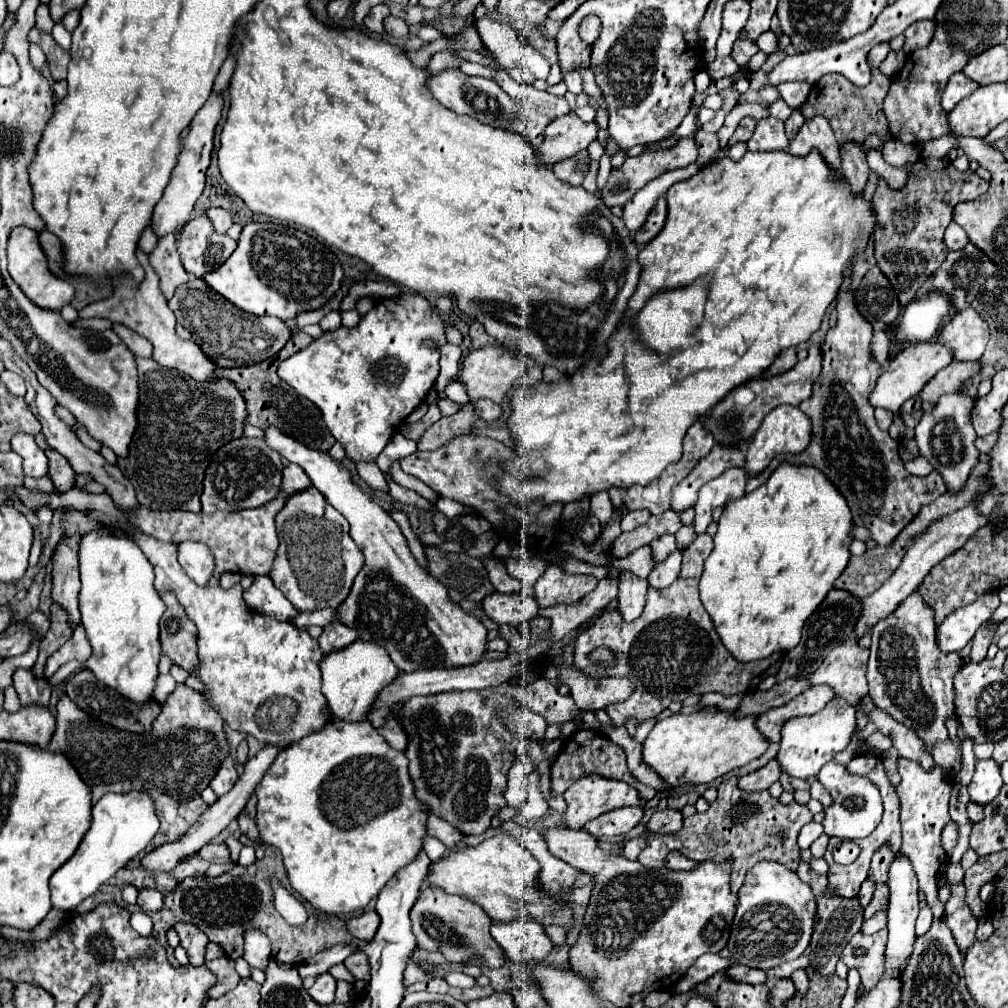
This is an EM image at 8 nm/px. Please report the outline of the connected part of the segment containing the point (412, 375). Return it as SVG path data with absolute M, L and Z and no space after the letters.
M421 295L383 299L361 317L357 327L339 327L335 331L327 331L309 347L285 359L279 365L277 375L299 395L307 397L319 407L325 427L329 427L333 437L343 445L347 459L353 463L375 463L391 435L399 429L403 419L425 401L427 391L435 383L439 375L439 347L445 343L445 325L447 321L443 321L435 313L433 305Z

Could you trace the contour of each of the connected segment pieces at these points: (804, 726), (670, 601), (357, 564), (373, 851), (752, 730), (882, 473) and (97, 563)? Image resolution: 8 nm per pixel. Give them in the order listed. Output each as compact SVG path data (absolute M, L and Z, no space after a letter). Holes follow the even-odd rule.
M831 699L819 713L815 715L803 715L803 717L793 717L785 723L781 731L781 749L777 753L777 761L781 763L781 769L797 779L807 779L819 773L819 769L829 763L839 751L843 751L851 739L853 733L857 731L855 723L855 713L857 709L843 699Z
M701 533L685 551L683 551L683 569L679 573L679 577L665 589L657 589L651 587L647 589L647 605L641 613L641 617L637 617L631 623L625 623L621 619L621 613L617 609L607 609L595 623L593 627L589 627L587 631L583 631L577 641L575 641L575 667L595 679L607 677L627 677L633 681L635 691L629 695L629 699L621 701L621 703L611 703L607 705L607 715L613 719L615 725L623 725L623 721L627 717L637 717L637 721L645 721L649 717L659 715L663 709L667 709L673 701L683 701L689 695L705 695L709 691L719 691L725 695L733 695L733 693L747 693L757 689L757 685L769 677L775 675L781 667L781 653L773 653L769 659L757 659L757 661L749 661L749 663L737 663L737 659L733 659L733 655L729 655L729 651L725 649L725 645L721 643L713 621L709 617L709 613L705 611L701 599L699 599L699 579L703 573L703 563L709 557L713 549L713 537L709 533ZM595 647L609 647L615 655L617 655L617 665L611 668L601 667L597 663L591 663L587 659L589 651L593 651Z
M309 487L287 499L285 507L275 517L275 525L279 535L279 549L271 573L275 587L299 611L339 607L349 595L365 561L361 549L349 535L349 521L325 499L325 495ZM285 537L289 537L289 553Z
M331 719L325 731L307 735L301 743L293 743L293 747L285 747L263 775L255 789L259 835L265 843L281 851L291 887L315 909L333 915L355 913L381 891L399 867L417 859L417 851L423 849L425 823L431 811L429 805L417 799L407 763L407 757L391 749L369 721L345 723Z
M703 707L689 715L671 715L649 731L643 743L643 759L671 787L711 783L767 751L769 741L757 731L757 719L755 715L737 717L733 711L721 711L719 707Z
M845 271L845 283L837 301L837 325L827 331L823 341L823 371L815 381L813 395L799 405L813 423L811 443L803 453L793 457L785 455L785 459L809 463L823 471L845 495L853 511L853 521L865 525L871 531L871 539L887 547L919 513L923 503L931 503L947 489L937 471L927 477L911 475L899 457L899 441L887 431L881 431L875 423L875 407L869 403L869 391L877 385L883 369L871 355L873 327L859 315L853 295L847 293L849 275L851 273Z
M105 529L93 531L79 541L79 573L81 573L81 593L79 593L79 611L81 623L85 627L87 639L91 643L91 661L85 665L91 667L95 677L113 687L119 695L125 695L137 707L155 701L155 687L159 677L159 657L161 657L161 643L159 643L159 619L165 611L165 603L157 595L153 587L153 567L143 551L133 545L131 539L123 539L121 535L111 535Z

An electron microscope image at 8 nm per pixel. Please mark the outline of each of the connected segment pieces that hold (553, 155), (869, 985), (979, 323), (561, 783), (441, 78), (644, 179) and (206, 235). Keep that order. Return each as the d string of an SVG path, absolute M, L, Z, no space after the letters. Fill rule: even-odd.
M569 111L545 127L545 141L537 147L537 157L545 165L553 165L587 149L587 145L597 139L597 133L599 125L595 121L587 123L579 119L575 111Z
M881 929L873 935L863 935L859 931L859 935L855 935L847 947L841 951L841 961L851 969L855 967L861 975L861 985L863 985L863 993L869 993L877 983L879 977L885 971L885 939L887 939L887 929ZM857 947L865 947L867 955L863 959L855 959L853 957L853 949Z
M967 307L943 325L939 341L953 349L957 361L977 361L989 343L989 327L973 307Z
M579 729L577 733L573 733L571 737L567 737L563 741L563 749L561 749L561 753L557 753L557 757L551 765L553 793L559 793L559 795L565 793L569 785L573 785L577 779L581 779L583 775L589 775L589 773L599 773L599 775L605 775L605 777L621 779L621 781L629 783L631 787L635 787L643 799L653 799L655 793L657 793L653 787L639 783L631 775L631 771L627 769L627 755L625 755L623 747L615 745L609 737L605 737L601 733L595 733L593 729Z
M443 69L437 75L429 75L425 87L435 95L441 105L447 109L459 113L459 115L469 115L479 119L481 123L491 123L493 127L509 129L511 121L517 115L517 105L513 99L493 81L493 79L483 79L483 77L469 77L461 69Z
M695 133L689 135L689 137L681 137L673 147L669 149L663 149L663 151L645 151L641 153L639 157L629 157L621 167L613 169L609 179L607 179L607 185L603 187L601 191L601 197L603 197L603 203L607 207L613 207L613 205L625 205L627 201L633 199L633 195L645 187L651 179L659 177L661 173L665 171L673 171L673 169L679 169L679 167L687 167L689 163L693 163L697 159L697 145L695 145Z
M205 217L191 219L179 233L179 255L187 273L203 277L223 265L235 251L237 241L217 235Z

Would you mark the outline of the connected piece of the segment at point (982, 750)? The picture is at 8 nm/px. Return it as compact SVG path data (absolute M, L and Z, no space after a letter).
M989 739L982 744L975 744L973 751L978 759L989 759L992 756L994 750L994 742Z

